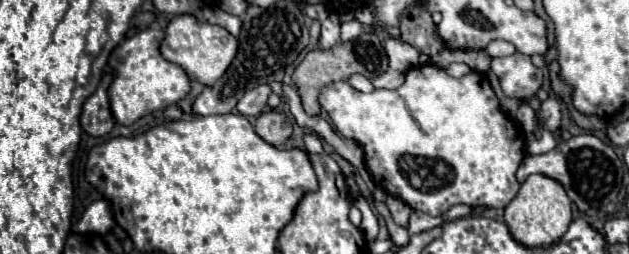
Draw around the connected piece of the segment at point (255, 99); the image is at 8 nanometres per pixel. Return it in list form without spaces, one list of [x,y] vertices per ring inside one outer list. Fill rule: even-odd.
[[[261,85],[261,87],[255,87],[253,91],[247,91],[241,101],[237,103],[237,111],[245,117],[249,115],[261,115],[265,105],[267,105],[267,99],[271,95],[271,87],[269,85]]]

